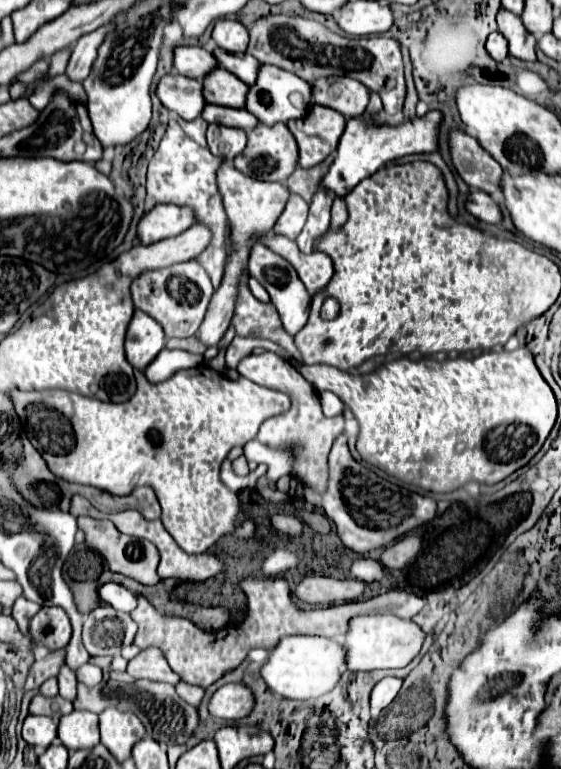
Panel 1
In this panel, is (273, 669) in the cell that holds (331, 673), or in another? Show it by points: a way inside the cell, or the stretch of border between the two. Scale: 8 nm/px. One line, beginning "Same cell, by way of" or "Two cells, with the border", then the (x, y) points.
Same cell, by way of (302, 666)

